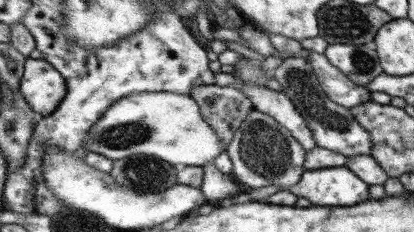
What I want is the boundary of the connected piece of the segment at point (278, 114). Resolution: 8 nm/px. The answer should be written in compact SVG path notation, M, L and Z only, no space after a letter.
M219 71L213 74L214 85L230 86L232 89L240 91L244 97L247 97L256 111L269 115L274 121L285 127L305 151L313 150L314 146L317 146L314 143L312 132L284 93L272 91L267 86L243 83L231 73Z

